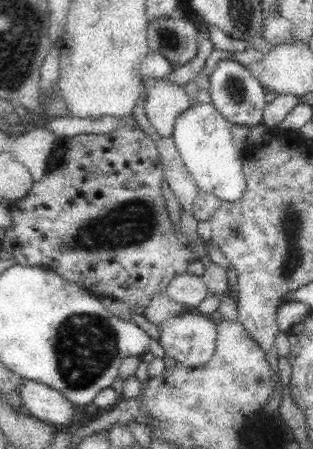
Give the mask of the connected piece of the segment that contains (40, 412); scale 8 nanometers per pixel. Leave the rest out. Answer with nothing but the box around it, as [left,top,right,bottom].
[16,380,76,428]

